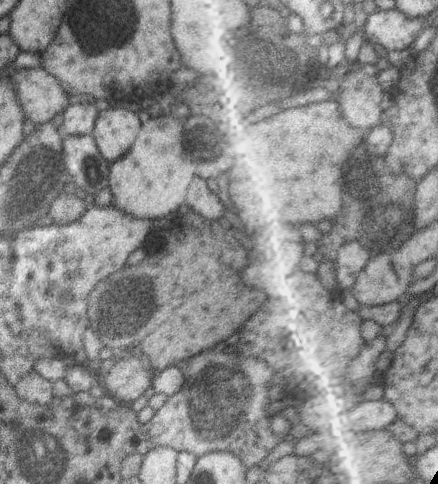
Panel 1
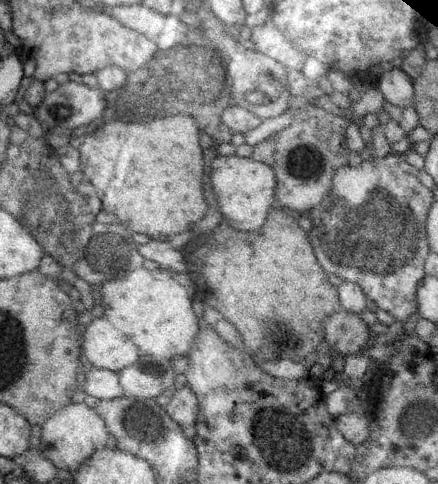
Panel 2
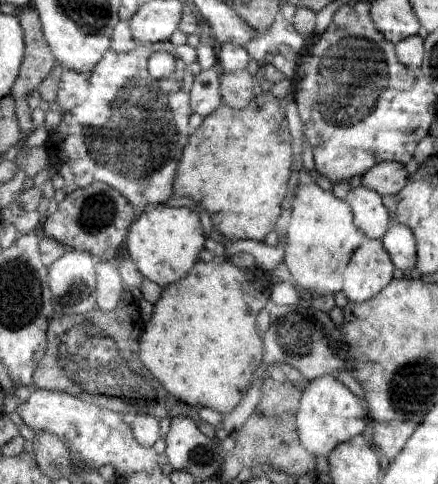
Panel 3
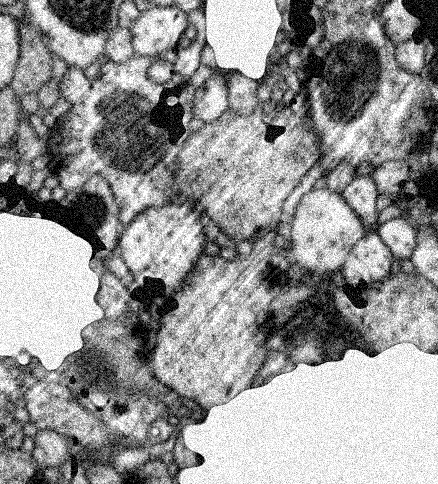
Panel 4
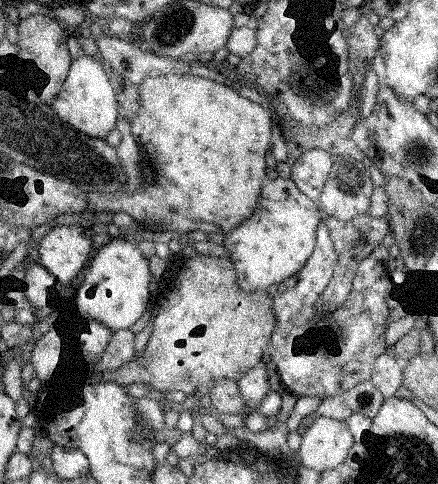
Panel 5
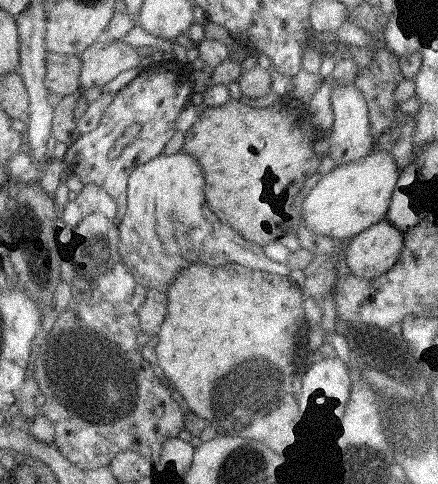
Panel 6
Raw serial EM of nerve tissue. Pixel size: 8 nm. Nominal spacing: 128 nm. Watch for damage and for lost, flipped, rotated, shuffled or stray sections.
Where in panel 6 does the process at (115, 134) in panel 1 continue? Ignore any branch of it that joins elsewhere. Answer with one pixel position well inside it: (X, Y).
(376, 251)

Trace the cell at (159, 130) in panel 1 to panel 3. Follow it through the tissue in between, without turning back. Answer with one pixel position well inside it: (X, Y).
(321, 239)

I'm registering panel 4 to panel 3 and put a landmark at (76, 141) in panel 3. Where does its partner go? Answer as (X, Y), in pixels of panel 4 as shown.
(71, 140)

